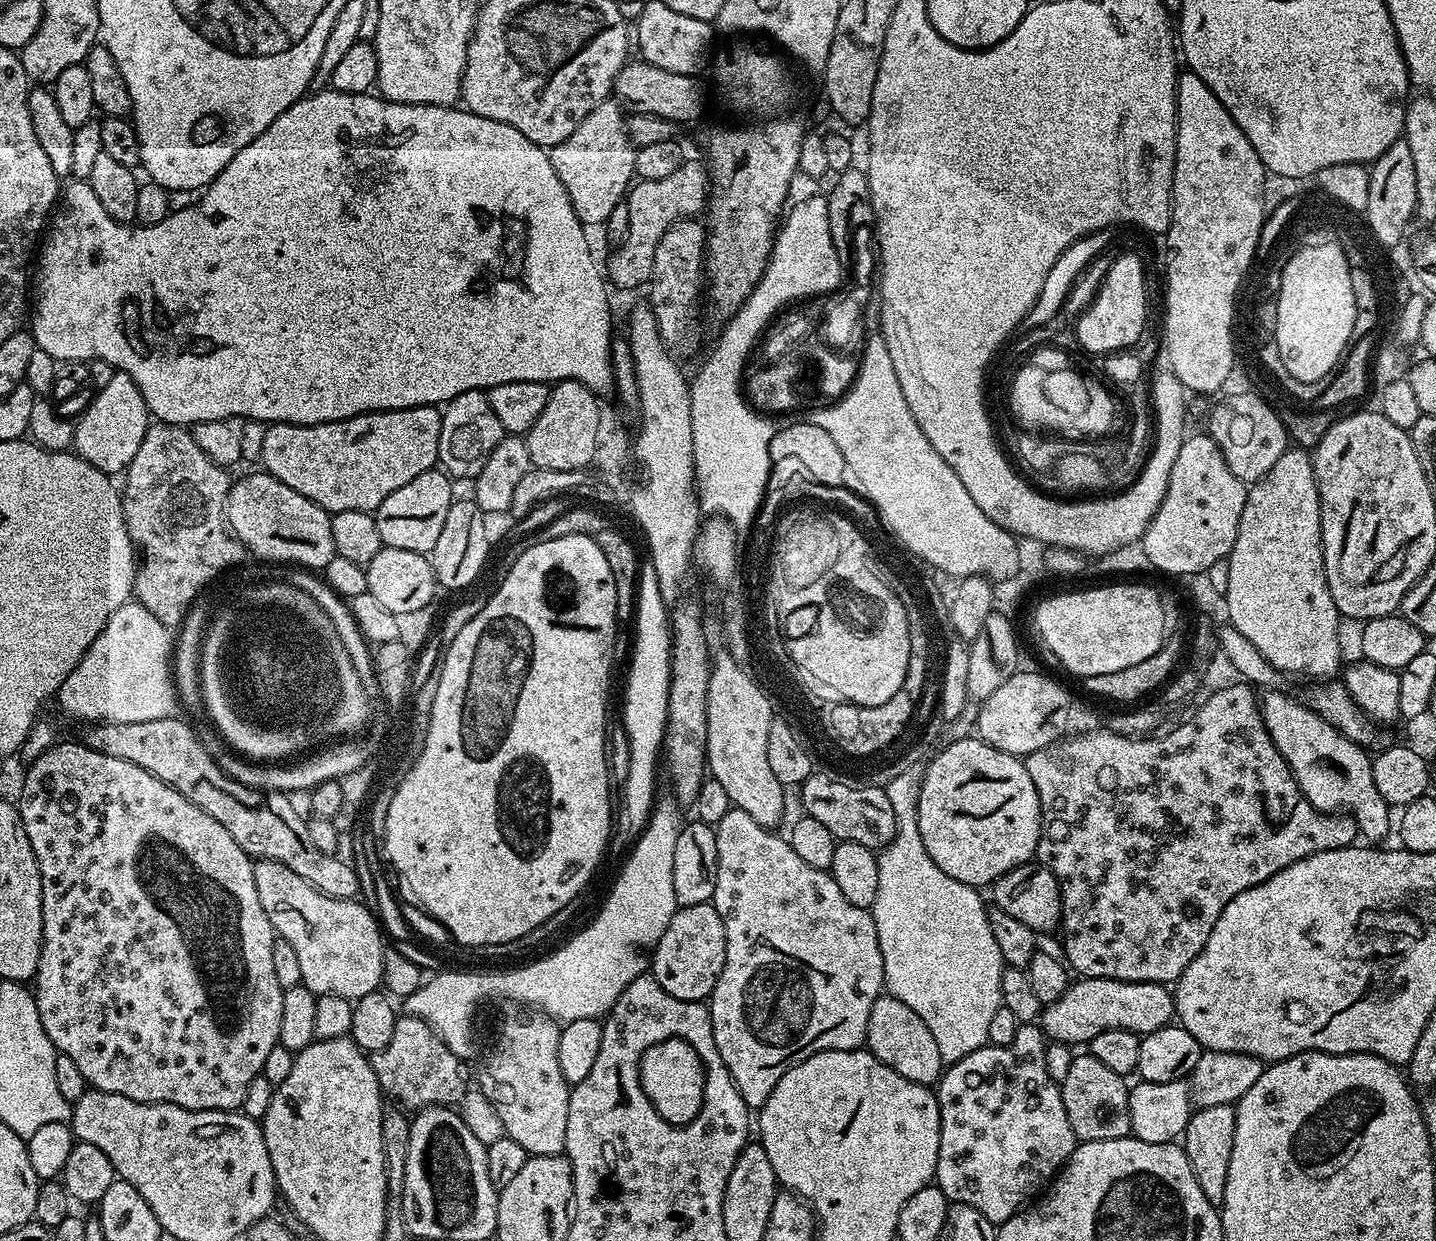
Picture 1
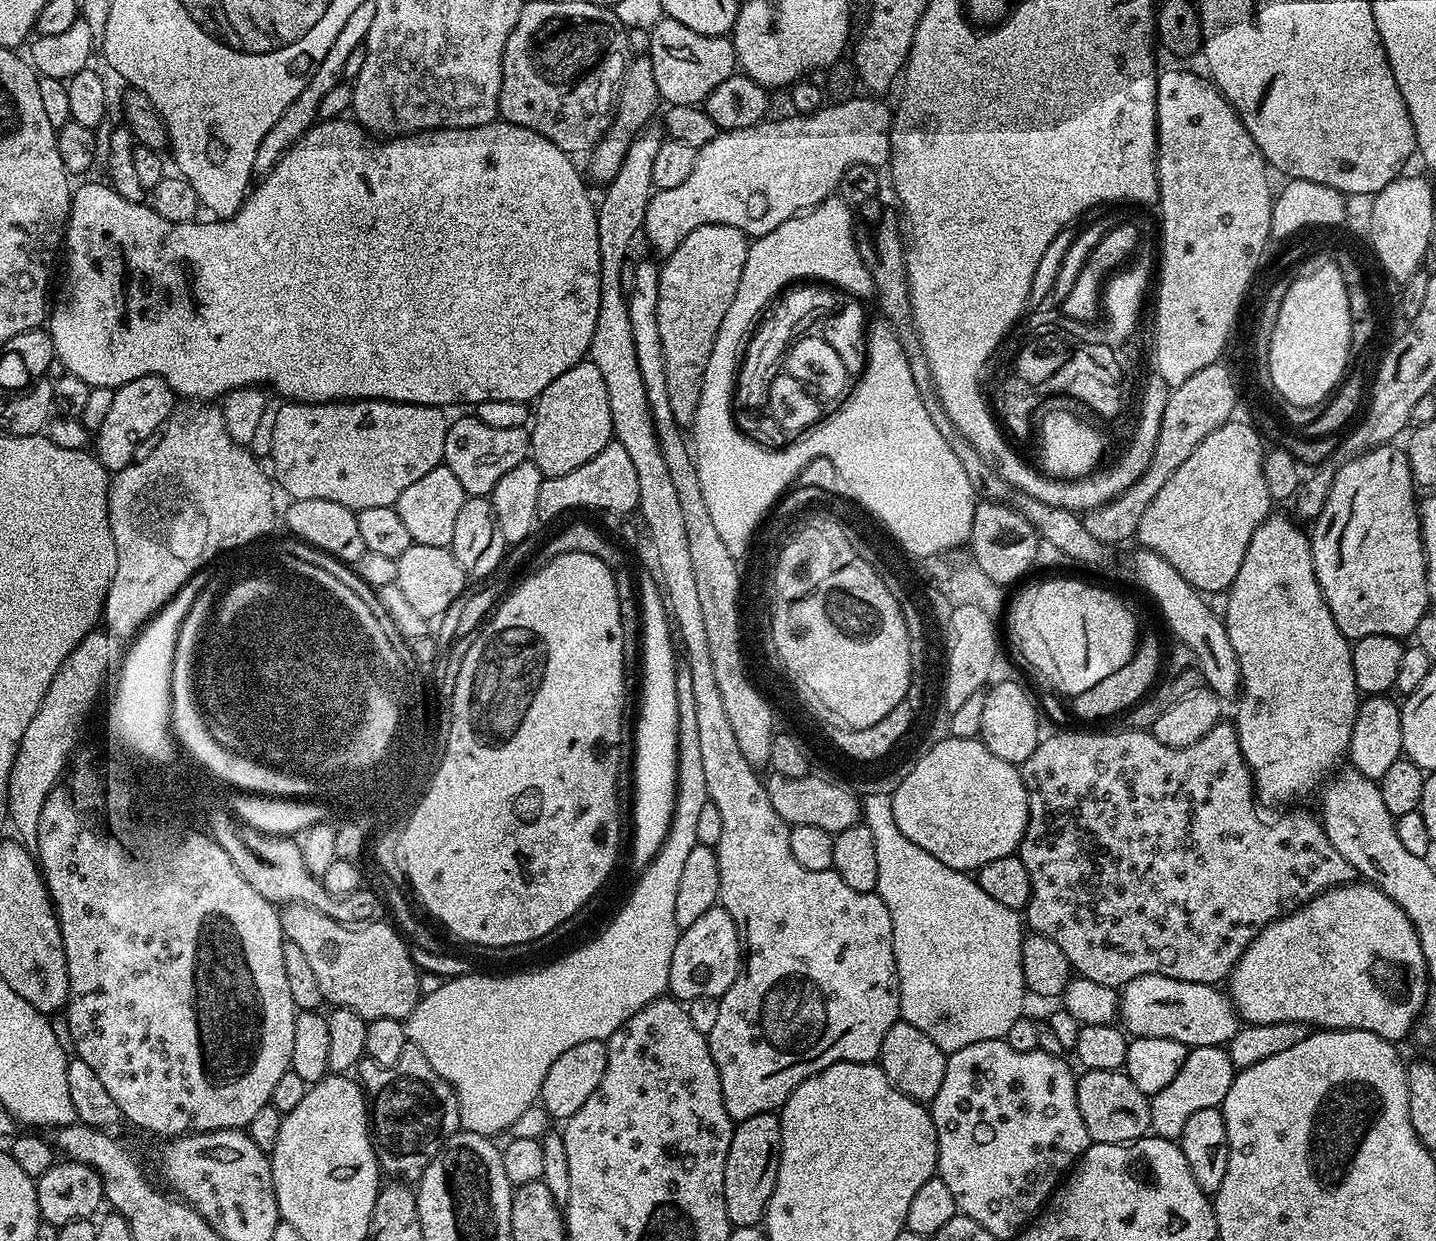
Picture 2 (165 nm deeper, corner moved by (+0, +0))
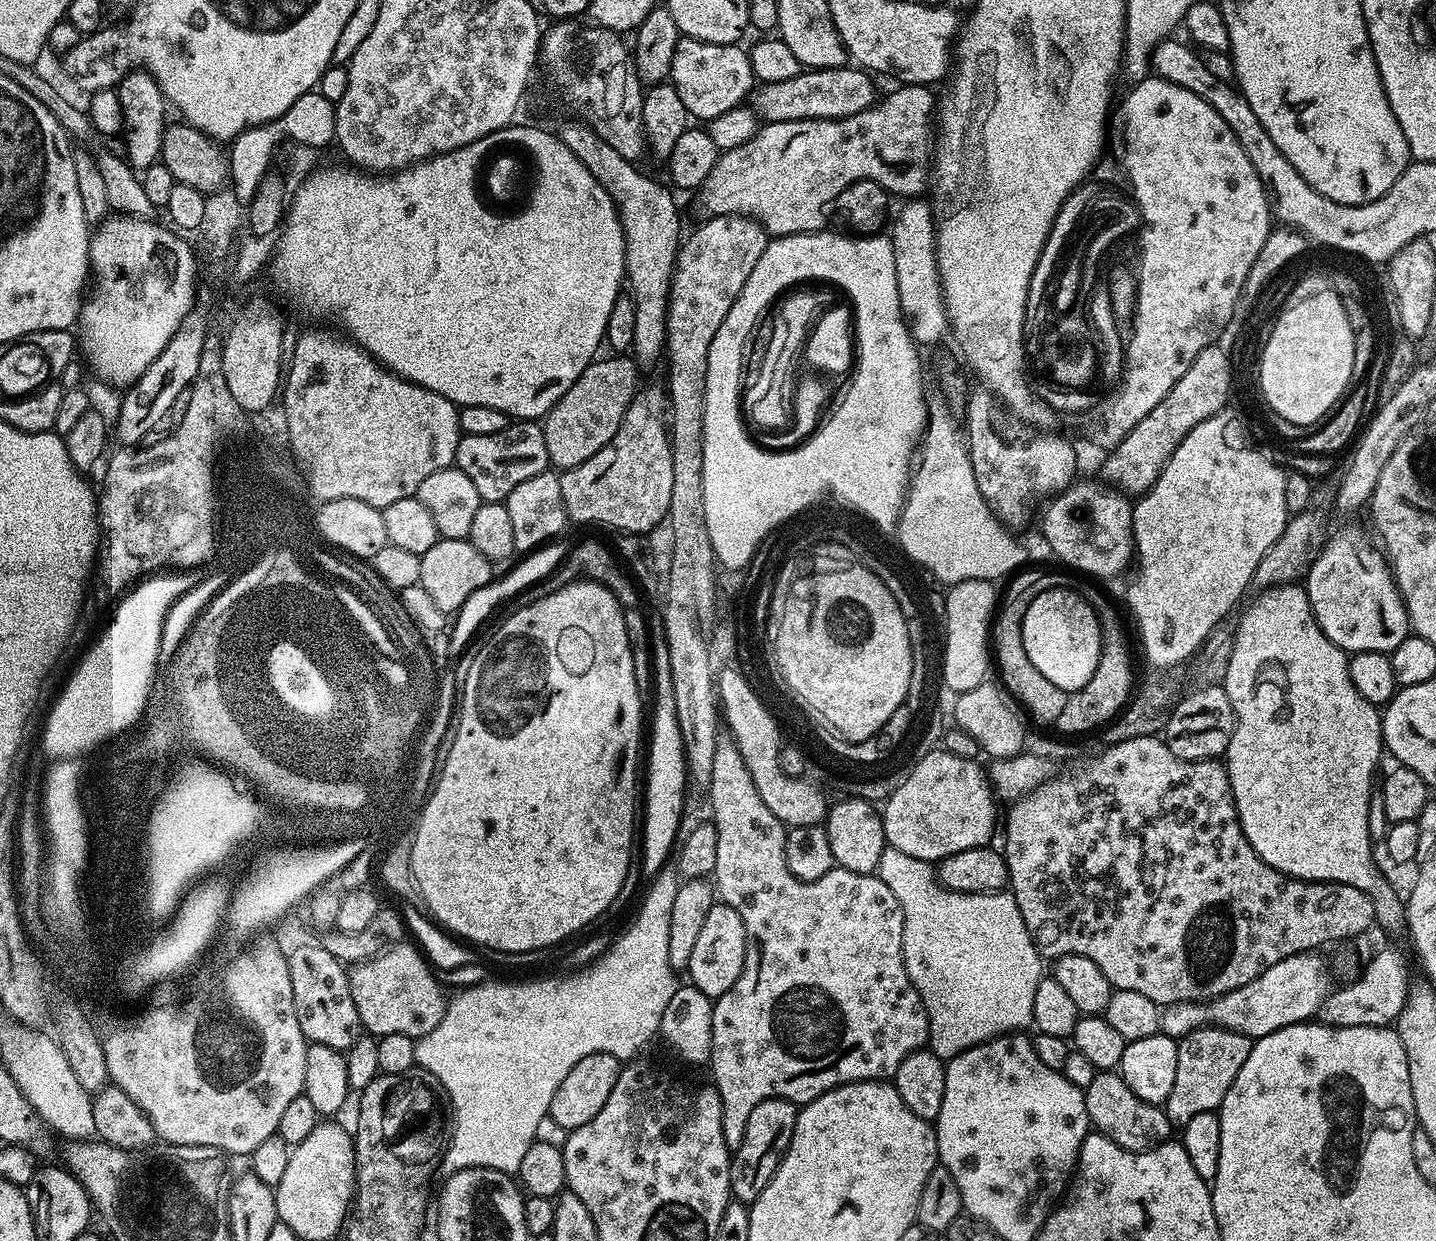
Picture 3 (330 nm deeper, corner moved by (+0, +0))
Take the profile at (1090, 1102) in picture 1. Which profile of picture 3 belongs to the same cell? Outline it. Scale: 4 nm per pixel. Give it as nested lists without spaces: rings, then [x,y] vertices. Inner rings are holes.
[[[1097,1071],[1094,1082],[1090,1082],[1090,1086],[1084,1088],[1084,1101],[1089,1125],[1131,1152],[1145,1152],[1155,1148],[1173,1135],[1174,1125],[1168,1120],[1163,1107],[1138,1098],[1138,1094],[1134,1094],[1134,1090],[1126,1086],[1119,1071]]]

